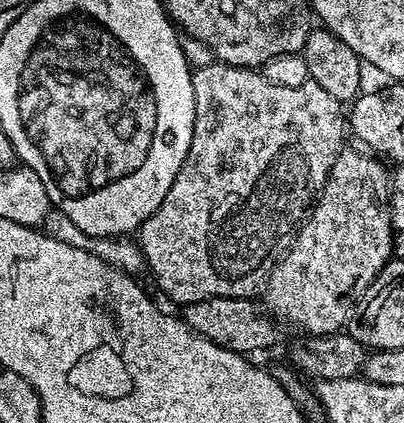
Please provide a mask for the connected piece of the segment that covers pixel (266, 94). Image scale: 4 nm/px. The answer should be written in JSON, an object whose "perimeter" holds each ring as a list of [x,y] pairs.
{"perimeter":[[[210,61],[210,66],[196,67],[193,70],[193,87],[195,88],[195,128],[191,136],[191,148],[187,148],[187,156],[167,192],[163,196],[163,204],[147,216],[147,220],[139,228],[139,245],[141,255],[145,258],[147,270],[153,273],[158,288],[179,306],[201,302],[209,298],[247,298],[254,297],[266,283],[266,275],[257,269],[269,258],[269,253],[280,244],[281,238],[288,239],[305,221],[318,194],[329,179],[333,162],[343,149],[345,134],[347,138],[347,114],[343,103],[335,100],[328,92],[319,88],[319,84],[308,81],[299,84],[299,88],[283,88],[271,84],[264,76],[253,68],[228,66],[225,62]]]}

